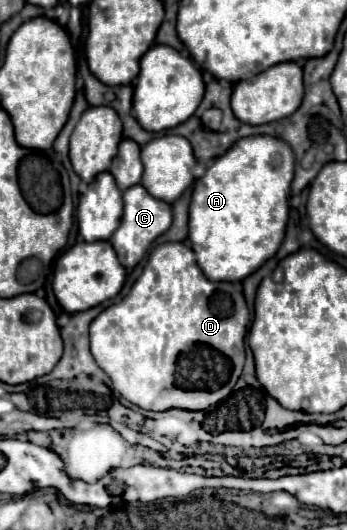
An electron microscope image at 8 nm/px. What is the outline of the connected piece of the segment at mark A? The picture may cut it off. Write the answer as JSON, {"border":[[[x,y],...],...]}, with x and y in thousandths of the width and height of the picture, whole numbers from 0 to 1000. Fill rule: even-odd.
{"border":[[[746,253],[683,264],[643,294],[625,294],[608,306],[608,313],[573,340],[562,340],[545,385],[545,453],[573,506],[602,528],[700,528],[804,472],[833,415],[827,377],[844,343],[844,321],[850,294],[839,275],[798,257]],[[798,291],[810,294],[804,309],[793,309]]]}

